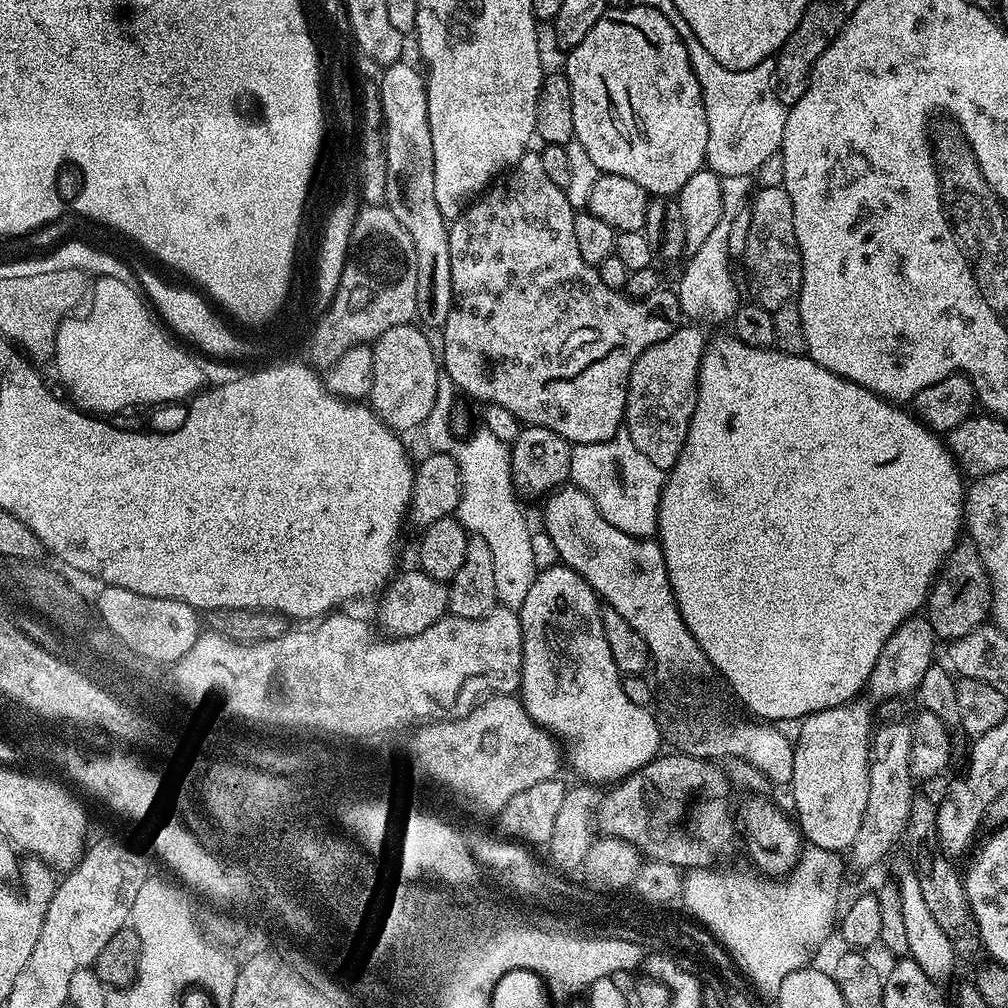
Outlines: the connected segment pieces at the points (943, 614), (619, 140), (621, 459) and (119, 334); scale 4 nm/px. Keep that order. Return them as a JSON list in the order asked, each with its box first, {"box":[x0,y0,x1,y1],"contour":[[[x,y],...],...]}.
[{"box":[926,538,992,642],"contour":[[[964,538],[955,548],[948,551],[948,557],[940,566],[940,571],[932,582],[932,591],[928,594],[926,619],[944,642],[955,642],[989,619],[992,610],[992,583],[988,580],[988,571],[984,569],[982,558],[976,549],[976,543]]]},{"box":[562,6,708,197],"contour":[[[641,6],[641,8],[609,7],[602,14],[602,18],[598,18],[598,22],[594,22],[594,26],[590,26],[590,34],[586,34],[586,38],[582,38],[582,42],[578,46],[571,48],[567,56],[568,65],[563,65],[562,71],[568,77],[570,90],[574,94],[574,139],[585,147],[586,153],[589,154],[591,161],[601,173],[630,178],[634,182],[638,182],[638,186],[642,186],[644,191],[652,196],[675,197],[682,190],[682,186],[686,186],[686,182],[690,182],[693,174],[705,167],[704,155],[706,154],[708,123],[706,122],[704,100],[700,96],[698,78],[692,69],[686,46],[682,42],[682,38],[678,38],[674,26],[670,26],[670,22],[658,10],[647,6]]]},{"box":[571,430,665,538],"contour":[[[621,430],[606,442],[577,444],[572,450],[576,454],[576,476],[571,480],[575,487],[592,484],[594,505],[602,518],[611,526],[628,535],[652,538],[657,535],[660,495],[664,492],[665,469],[654,466],[630,438],[627,430]]]},{"box":[54,280,204,414],"contour":[[[103,280],[91,313],[85,317],[69,315],[61,322],[54,353],[56,372],[73,396],[71,399],[92,414],[120,412],[135,404],[187,401],[204,388],[196,369],[197,357],[187,356],[168,341],[167,335],[145,301],[138,301],[116,280]]]}]

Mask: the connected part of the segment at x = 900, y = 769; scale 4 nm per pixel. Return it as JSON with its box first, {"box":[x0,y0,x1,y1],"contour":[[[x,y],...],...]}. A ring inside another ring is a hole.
{"box":[850,723,914,868],"contour":[[[907,723],[884,724],[875,729],[872,737],[874,755],[870,766],[870,798],[866,798],[862,826],[858,826],[858,838],[854,838],[850,849],[852,864],[856,868],[874,867],[895,846],[896,839],[905,835],[914,799],[914,781],[910,774],[911,745],[912,729]]]}

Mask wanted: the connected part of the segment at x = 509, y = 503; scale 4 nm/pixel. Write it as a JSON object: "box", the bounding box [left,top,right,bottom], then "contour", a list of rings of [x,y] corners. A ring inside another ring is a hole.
{"box":[422,371,538,605],"contour":[[[441,371],[438,390],[434,398],[434,406],[430,410],[430,414],[426,414],[422,425],[424,440],[429,444],[427,447],[431,451],[450,454],[450,458],[454,458],[454,462],[458,462],[458,470],[462,478],[462,494],[460,495],[460,501],[456,507],[455,515],[458,517],[460,523],[468,529],[469,533],[483,538],[494,554],[494,590],[496,591],[497,601],[512,602],[508,600],[513,600],[513,602],[519,605],[522,602],[526,602],[526,594],[536,580],[538,570],[534,566],[534,549],[530,546],[533,529],[531,527],[524,528],[523,522],[520,521],[519,502],[521,503],[521,501],[514,495],[512,454],[509,445],[504,444],[502,438],[497,438],[494,434],[490,434],[490,430],[483,426],[477,427],[477,432],[469,440],[459,440],[456,437],[459,435],[454,431],[450,423],[450,417],[454,407],[454,401],[452,399],[455,396],[458,396],[458,389],[452,383],[450,374]]]}

